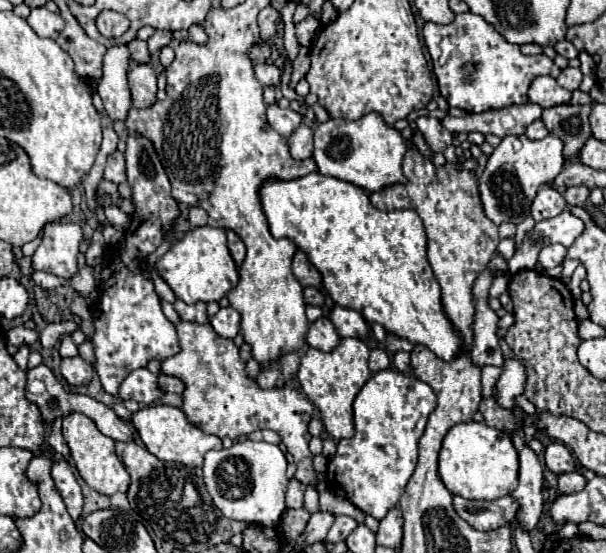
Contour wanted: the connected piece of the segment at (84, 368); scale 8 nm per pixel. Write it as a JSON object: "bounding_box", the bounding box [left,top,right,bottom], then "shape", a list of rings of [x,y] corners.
{"bounding_box":[62,356,94,386],"shape":[[[80,356],[74,358],[62,358],[62,376],[70,386],[84,386],[92,380],[94,368],[90,362],[82,360]]]}

